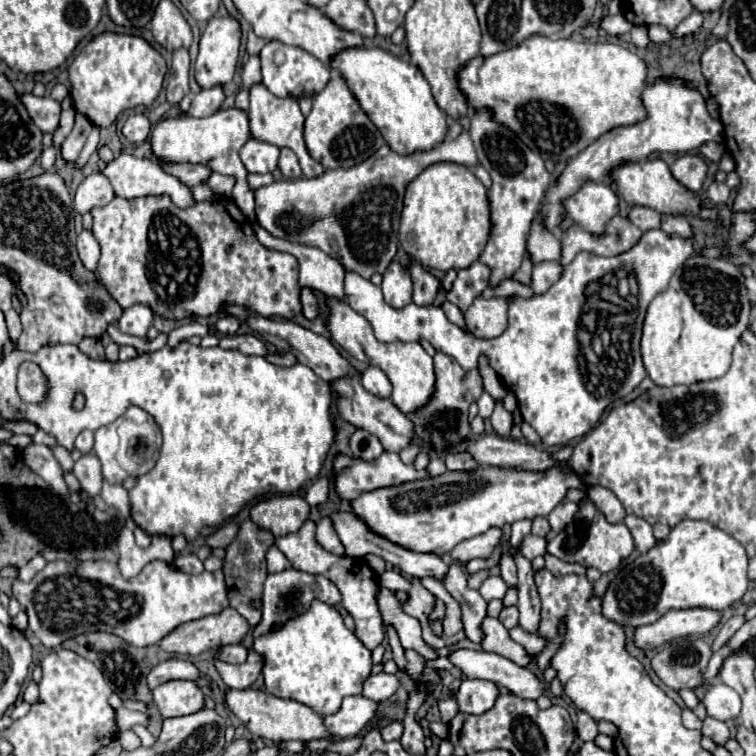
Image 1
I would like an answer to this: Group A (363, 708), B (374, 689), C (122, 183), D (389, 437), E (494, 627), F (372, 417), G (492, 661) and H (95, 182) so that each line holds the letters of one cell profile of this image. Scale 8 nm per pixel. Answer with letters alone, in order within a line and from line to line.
A
B
C
D F
E
G
H

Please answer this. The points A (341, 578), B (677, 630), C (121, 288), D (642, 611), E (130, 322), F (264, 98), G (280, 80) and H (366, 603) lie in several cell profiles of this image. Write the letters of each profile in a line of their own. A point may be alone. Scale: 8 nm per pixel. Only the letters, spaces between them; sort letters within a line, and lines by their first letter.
A H
B
C
D
E
F
G

